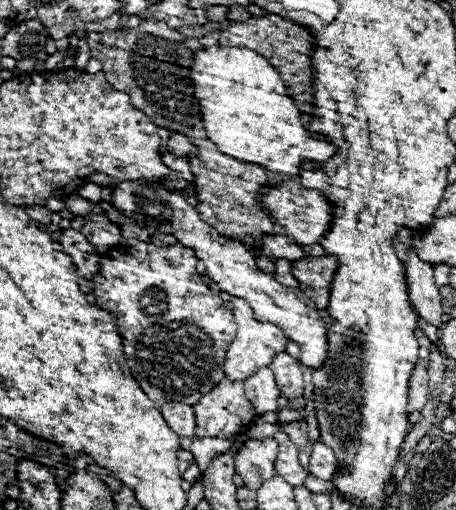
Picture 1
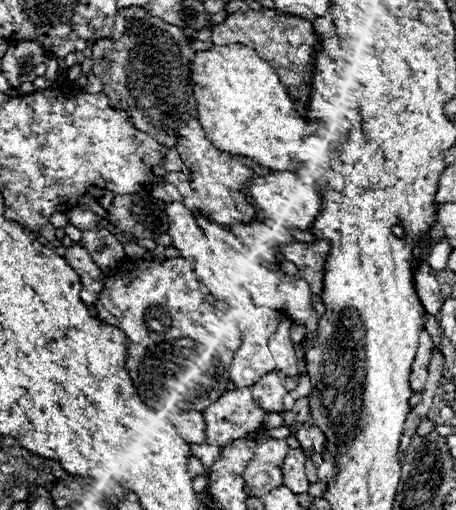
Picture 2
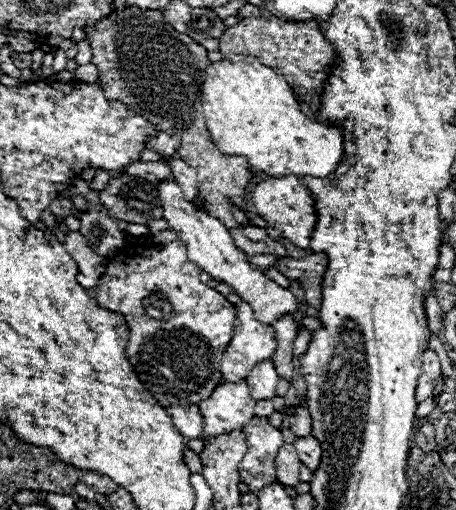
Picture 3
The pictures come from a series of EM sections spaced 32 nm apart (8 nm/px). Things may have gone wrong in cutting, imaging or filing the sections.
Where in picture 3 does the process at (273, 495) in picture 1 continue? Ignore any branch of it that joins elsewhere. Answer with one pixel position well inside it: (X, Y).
(274, 503)

